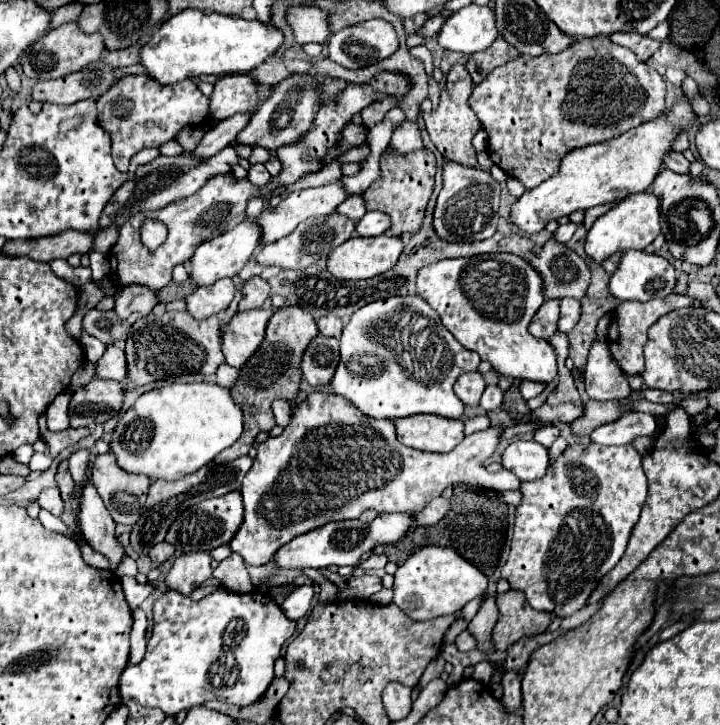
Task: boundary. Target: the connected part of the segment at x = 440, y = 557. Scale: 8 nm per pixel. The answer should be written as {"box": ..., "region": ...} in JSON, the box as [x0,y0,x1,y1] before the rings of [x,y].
{"box":[395,546,487,620],"region":[[[425,546],[407,558],[395,572],[395,604],[413,620],[431,620],[445,614],[459,612],[469,600],[483,596],[487,588],[487,576],[473,564],[463,560],[453,548]]]}

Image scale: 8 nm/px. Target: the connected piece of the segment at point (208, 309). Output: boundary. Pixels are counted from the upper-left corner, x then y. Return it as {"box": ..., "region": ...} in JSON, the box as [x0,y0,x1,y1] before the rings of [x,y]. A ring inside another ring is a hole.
{"box":[187,278,235,320],"region":[[[221,278],[211,286],[195,288],[187,298],[187,312],[193,314],[197,320],[209,318],[213,314],[223,312],[235,296],[235,284],[231,278]]]}

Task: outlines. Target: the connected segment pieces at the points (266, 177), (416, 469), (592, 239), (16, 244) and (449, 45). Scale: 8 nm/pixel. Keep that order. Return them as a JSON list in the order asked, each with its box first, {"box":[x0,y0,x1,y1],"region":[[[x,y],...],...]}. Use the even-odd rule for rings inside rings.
[{"box":[247,164,271,186],"region":[[[253,164],[251,168],[249,168],[249,176],[247,176],[253,184],[257,184],[257,186],[261,186],[261,184],[267,184],[269,180],[271,180],[271,174],[267,172],[267,168],[263,166],[263,164]]]},{"box":[229,392,521,566],"region":[[[313,392],[293,414],[289,426],[277,438],[267,438],[257,448],[257,458],[253,460],[251,470],[243,478],[241,496],[245,502],[245,524],[241,524],[237,536],[229,542],[231,550],[241,554],[247,564],[263,566],[275,552],[313,528],[319,528],[329,522],[359,518],[361,512],[373,508],[377,512],[421,512],[427,502],[441,496],[449,484],[471,484],[484,490],[498,492],[517,490],[521,481],[507,469],[489,473],[481,464],[495,452],[503,436],[503,426],[493,424],[487,430],[469,434],[463,442],[449,454],[421,452],[399,444],[395,436],[395,424],[391,420],[373,420],[363,416],[341,396],[329,392]]]},{"box":[585,192,661,262],"region":[[[643,192],[637,196],[627,196],[625,200],[617,202],[609,212],[599,216],[591,230],[587,232],[585,240],[585,252],[591,260],[603,262],[615,252],[627,252],[627,250],[643,250],[647,248],[661,232],[659,226],[659,200],[651,192]]]},{"box":[1,230,93,262],"region":[[[65,230],[57,236],[45,236],[41,240],[11,240],[3,246],[1,254],[29,256],[39,262],[51,262],[55,258],[69,258],[71,254],[89,254],[93,248],[93,234]]]},{"box":[439,4,499,54],"region":[[[469,4],[457,10],[439,32],[439,44],[445,50],[473,54],[489,48],[499,38],[495,12],[489,6]]]}]

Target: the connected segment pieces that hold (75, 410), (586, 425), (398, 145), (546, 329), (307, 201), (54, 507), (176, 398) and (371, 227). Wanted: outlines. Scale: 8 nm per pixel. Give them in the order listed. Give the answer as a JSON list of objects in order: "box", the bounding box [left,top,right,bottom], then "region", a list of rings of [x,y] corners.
[{"box":[69,378,125,428],"region":[[[93,378],[87,386],[73,392],[69,404],[71,428],[93,428],[99,422],[107,422],[121,412],[125,400],[125,388],[121,382]]]},{"box":[571,400,627,436],"region":[[[591,400],[589,404],[585,404],[585,414],[571,424],[571,430],[575,434],[579,434],[579,436],[587,436],[597,426],[617,420],[623,412],[627,412],[627,408],[619,406],[617,402],[597,402],[597,400]]]},{"box":[387,122,423,156],"region":[[[403,122],[403,126],[393,132],[393,138],[391,138],[387,148],[399,152],[399,156],[405,156],[405,154],[411,154],[411,152],[419,150],[421,146],[423,144],[421,144],[417,124],[415,122]]]},{"box":[529,300,559,340],"region":[[[545,300],[539,312],[535,314],[533,322],[529,324],[529,332],[543,340],[549,340],[557,332],[559,320],[559,300]]]},{"box":[261,182,351,246],"region":[[[333,182],[333,184],[325,184],[325,186],[319,186],[319,188],[309,188],[309,190],[297,190],[297,192],[291,192],[289,196],[285,196],[281,200],[281,204],[277,208],[269,208],[265,206],[263,208],[263,214],[261,214],[261,228],[263,228],[263,246],[269,244],[269,242],[275,242],[287,234],[291,234],[297,224],[305,222],[307,218],[315,218],[315,216],[329,216],[337,210],[337,206],[341,202],[345,202],[351,194],[345,190],[343,182]]]},{"box":[37,486,63,516],"region":[[[57,486],[45,488],[45,490],[39,494],[37,502],[39,502],[41,508],[49,510],[53,516],[59,516],[59,514],[63,512],[63,500],[61,500],[61,496],[59,496],[59,488],[57,488]]]},{"box":[111,382,243,480],"region":[[[191,382],[191,384],[169,384],[145,392],[139,400],[129,408],[111,438],[111,452],[117,456],[117,464],[133,474],[145,474],[151,480],[179,480],[187,474],[197,472],[205,464],[213,462],[219,452],[229,448],[243,434],[243,410],[233,400],[231,392],[219,384],[207,382]]]},{"box":[357,212,391,236],"region":[[[367,212],[359,222],[357,222],[357,236],[379,236],[385,234],[391,226],[391,220],[385,212]]]}]

